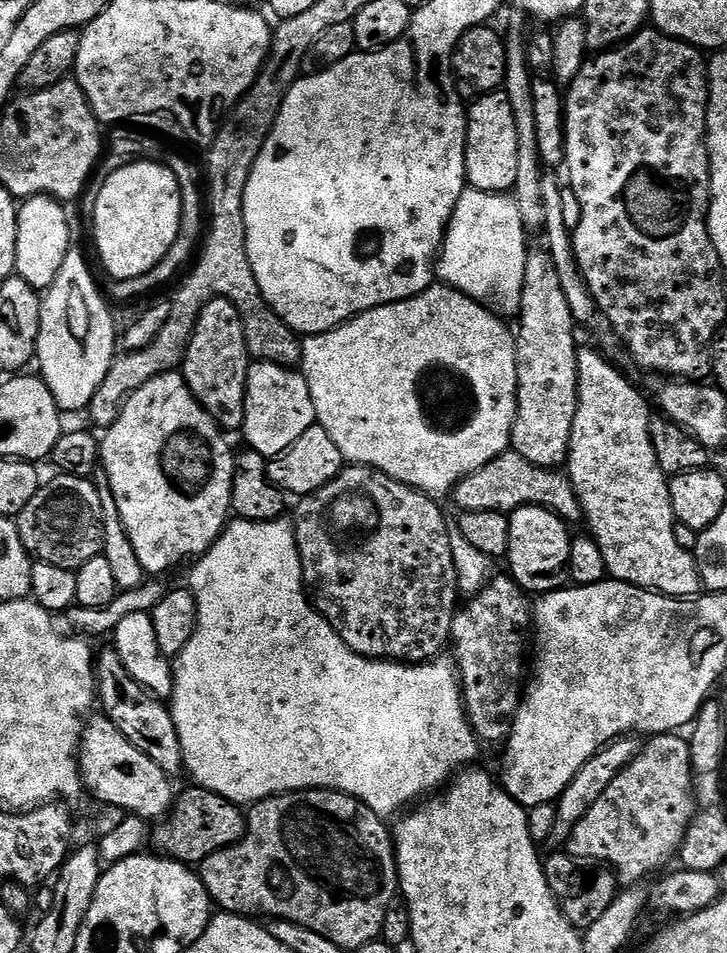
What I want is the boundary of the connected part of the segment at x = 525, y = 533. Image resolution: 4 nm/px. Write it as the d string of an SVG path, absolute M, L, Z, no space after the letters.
M536 504L515 508L508 521L512 531L512 547L506 565L512 579L529 594L556 591L569 579L568 559L572 545L569 525L551 508L539 508Z

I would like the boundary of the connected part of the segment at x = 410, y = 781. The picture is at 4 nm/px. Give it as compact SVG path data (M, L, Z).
M233 519L217 540L208 547L208 551L192 566L192 573L189 574L186 584L196 599L198 626L194 630L194 638L186 642L186 650L182 650L174 658L172 665L174 690L170 697L170 707L174 726L178 730L178 738L182 742L184 767L187 775L192 775L196 779L193 781L199 787L226 798L231 804L241 806L251 806L271 796L279 796L282 792L331 788L334 792L345 792L348 796L358 798L381 818L389 818L388 816L395 817L403 813L421 798L435 793L441 786L449 783L453 774L459 773L461 769L479 758L482 744L468 723L468 713L464 707L460 677L455 663L451 659L437 658L425 660L422 664L401 664L395 660L371 660L354 654L354 650L350 650L346 642L342 642L339 634L333 632L328 621L316 611L306 591L304 571L291 519Z

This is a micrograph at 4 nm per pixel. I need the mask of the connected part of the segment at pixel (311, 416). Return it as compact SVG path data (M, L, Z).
M269 360L249 363L242 435L248 439L247 447L251 451L266 458L281 456L315 423L314 402L310 398L310 386L303 371L292 366L275 364Z

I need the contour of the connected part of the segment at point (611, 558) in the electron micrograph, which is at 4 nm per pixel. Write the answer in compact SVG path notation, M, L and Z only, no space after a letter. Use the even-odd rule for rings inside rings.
M581 347L576 357L578 410L574 414L566 475L580 499L584 520L589 528L587 531L602 550L602 558L606 558L608 576L623 584L658 592L661 596L695 598L701 595L702 585L696 557L692 552L682 550L682 546L678 546L678 538L674 538L678 521L672 513L669 477L664 475L662 466L658 466L658 458L654 454L650 434L653 413L648 413L648 404L643 394L602 353Z

